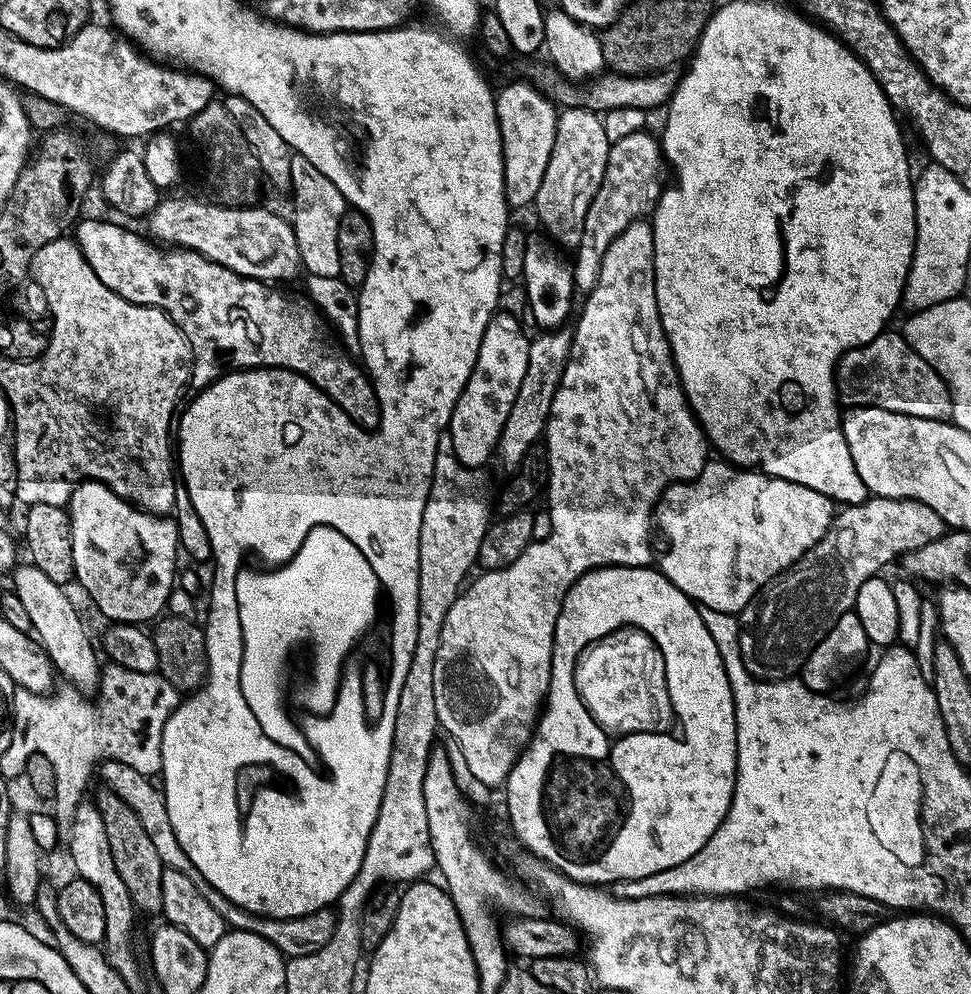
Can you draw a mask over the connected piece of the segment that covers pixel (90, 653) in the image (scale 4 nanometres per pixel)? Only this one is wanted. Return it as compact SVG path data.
M31 562L19 563L10 574L12 576L11 589L18 596L18 600L25 607L26 614L30 617L32 632L35 634L40 646L48 656L52 657L53 667L68 678L67 683L85 696L95 695L100 685L100 674L102 669L101 662L98 662L96 652L92 642L86 632L86 628L63 585L54 583L42 573L38 567L34 567Z

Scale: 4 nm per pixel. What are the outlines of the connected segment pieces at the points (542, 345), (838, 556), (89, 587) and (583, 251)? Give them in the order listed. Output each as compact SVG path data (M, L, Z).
M559 328L541 333L530 342L530 357L527 359L527 370L518 390L514 406L506 418L506 426L500 435L498 456L504 459L506 471L519 469L528 453L547 429L548 414L553 404L553 396L560 384L561 374L568 363L569 350L572 349L572 333L569 329Z
M872 496L860 504L849 504L837 511L832 525L821 540L791 569L781 572L771 584L760 589L738 614L740 620L740 660L743 671L757 680L786 680L795 677L804 667L806 658L822 638L842 618L853 611L862 582L871 576L881 575L891 560L899 561L907 552L917 552L922 546L930 546L946 534L944 519L938 510L930 510L917 500L895 500L885 496Z
M96 480L77 483L67 502L66 511L72 518L75 579L78 584L80 580L81 586L88 591L89 598L96 603L105 621L135 625L144 622L140 620L155 621L165 611L168 595L177 583L176 552L178 556L180 535L176 532L175 519L145 512Z
M648 130L627 134L621 141L614 141L608 150L606 174L602 178L602 186L598 186L598 194L594 194L594 202L590 202L590 210L586 212L586 226L582 230L582 242L574 249L576 264L572 268L575 289L582 294L594 288L600 273L600 263L610 250L610 242L626 230L636 220L643 220L655 212L660 194L666 187L666 161L662 144L648 133Z

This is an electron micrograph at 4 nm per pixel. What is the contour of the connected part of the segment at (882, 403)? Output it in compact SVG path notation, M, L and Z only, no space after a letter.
M885 330L870 342L851 348L836 365L837 397L847 407L873 407L928 420L949 419L952 396L936 370L904 341L899 331Z

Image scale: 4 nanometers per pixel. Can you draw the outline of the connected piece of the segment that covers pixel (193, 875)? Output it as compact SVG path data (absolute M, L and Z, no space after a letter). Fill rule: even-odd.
M105 759L99 765L98 776L99 772L101 778L104 779L103 783L110 791L118 794L134 810L134 814L138 814L138 822L142 822L142 826L146 829L146 835L150 838L150 843L154 845L154 851L158 853L158 858L164 863L165 868L178 870L192 879L194 886L198 886L202 898L206 898L206 902L210 902L210 906L214 906L214 910L218 910L218 914L222 914L224 923L229 929L238 932L253 932L266 938L266 942L273 944L286 958L314 954L318 950L322 950L322 946L326 946L326 942L330 942L336 929L336 912L331 907L319 908L313 912L285 920L275 920L273 916L256 916L252 912L246 911L245 908L238 907L234 902L230 902L230 898L218 894L218 890L214 890L214 886L210 886L210 882L206 882L206 878L202 878L202 874L198 874L194 862L190 862L190 858L186 856L186 850L182 850L182 846L178 844L174 826L170 826L170 814L166 814L163 791L157 785L155 788L149 777L143 776L123 762L109 759Z

